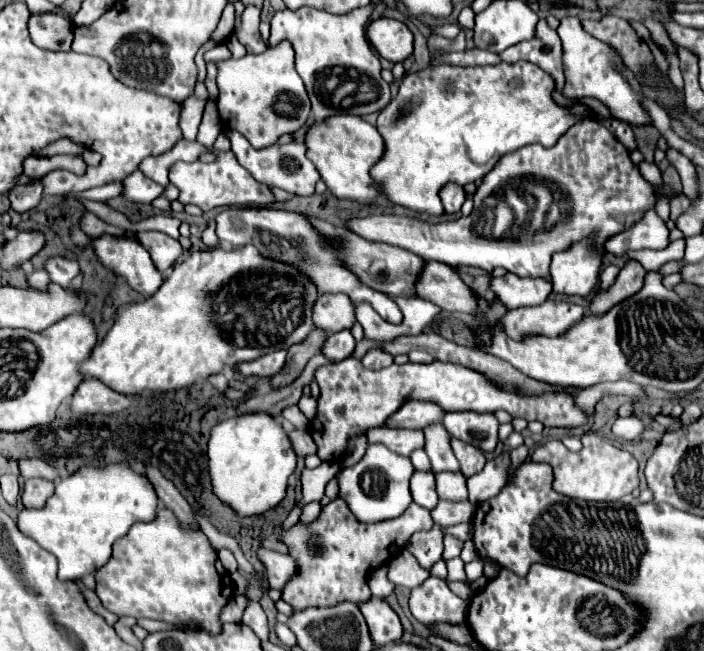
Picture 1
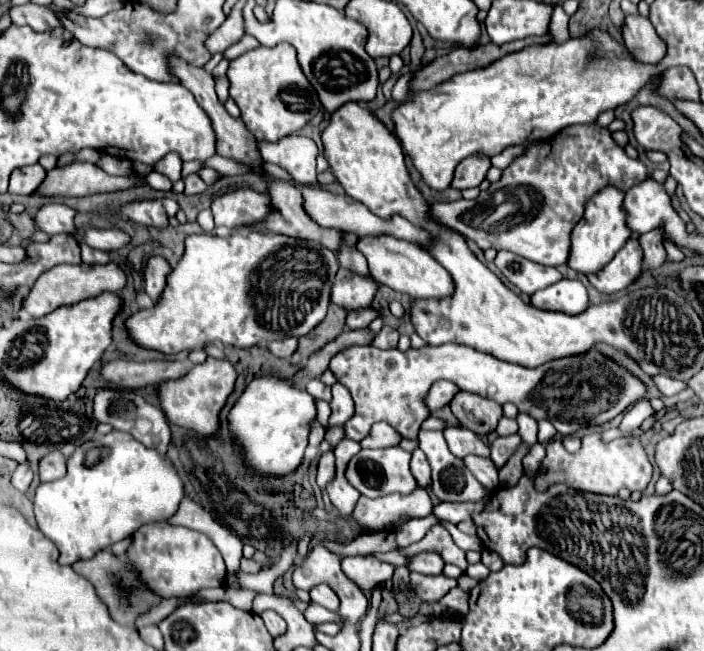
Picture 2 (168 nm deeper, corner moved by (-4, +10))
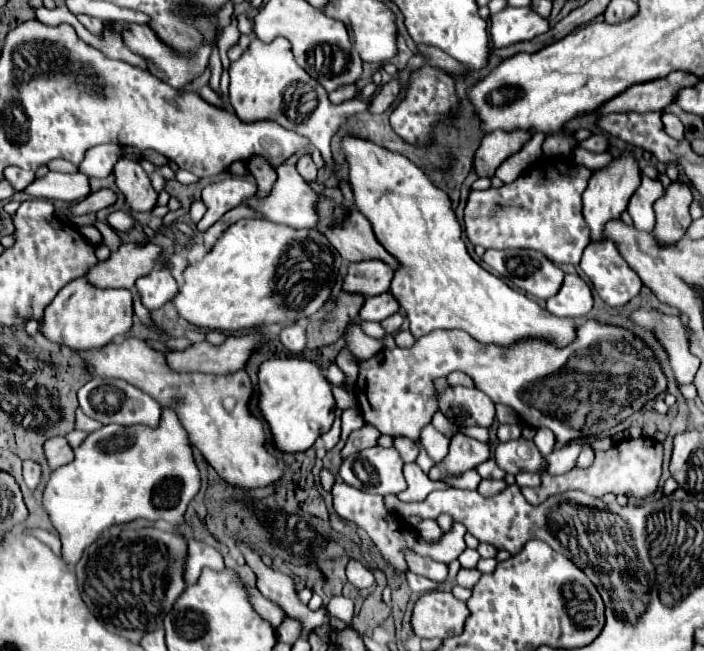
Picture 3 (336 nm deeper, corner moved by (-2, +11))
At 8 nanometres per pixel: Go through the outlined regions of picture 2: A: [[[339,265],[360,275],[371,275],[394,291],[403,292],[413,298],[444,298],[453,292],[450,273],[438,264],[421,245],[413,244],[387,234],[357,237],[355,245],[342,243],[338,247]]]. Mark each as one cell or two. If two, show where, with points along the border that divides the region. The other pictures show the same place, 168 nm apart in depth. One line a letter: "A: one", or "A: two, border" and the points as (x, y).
A: two, border (355, 245), (367, 263), (369, 274)

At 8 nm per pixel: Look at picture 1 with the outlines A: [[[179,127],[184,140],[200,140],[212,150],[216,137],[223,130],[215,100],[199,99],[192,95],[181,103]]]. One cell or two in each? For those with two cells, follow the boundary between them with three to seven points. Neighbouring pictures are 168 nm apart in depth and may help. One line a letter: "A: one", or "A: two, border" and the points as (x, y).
A: two, border (207, 99), (198, 127), (199, 138)

